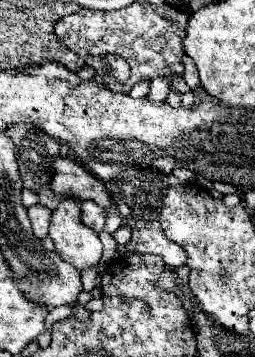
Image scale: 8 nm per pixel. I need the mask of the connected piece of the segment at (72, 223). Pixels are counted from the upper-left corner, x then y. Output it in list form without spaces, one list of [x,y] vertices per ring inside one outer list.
[[[68,199],[58,205],[52,213],[50,237],[56,245],[56,253],[78,271],[96,265],[102,257],[98,235],[80,221],[80,201]]]

